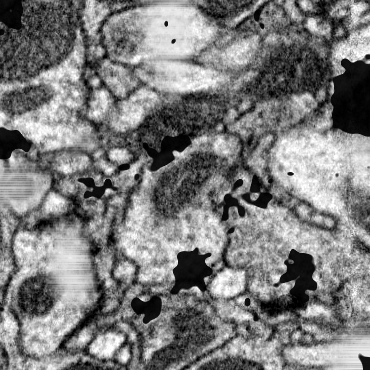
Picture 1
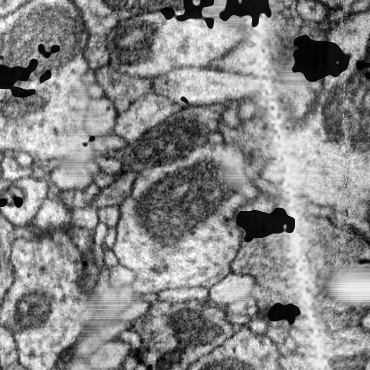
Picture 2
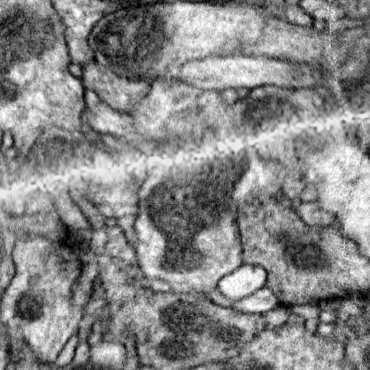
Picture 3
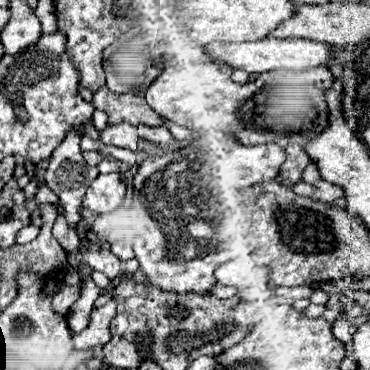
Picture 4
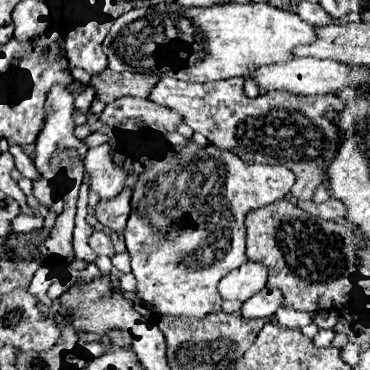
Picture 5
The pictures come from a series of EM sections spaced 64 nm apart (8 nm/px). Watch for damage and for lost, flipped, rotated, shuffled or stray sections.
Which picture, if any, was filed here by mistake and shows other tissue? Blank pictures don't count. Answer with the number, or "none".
none

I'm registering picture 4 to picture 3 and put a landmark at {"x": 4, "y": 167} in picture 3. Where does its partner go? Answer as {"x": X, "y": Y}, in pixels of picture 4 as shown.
{"x": 18, "y": 191}

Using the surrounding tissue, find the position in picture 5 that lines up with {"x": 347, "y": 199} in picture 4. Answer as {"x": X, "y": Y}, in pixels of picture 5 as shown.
{"x": 346, "y": 221}

